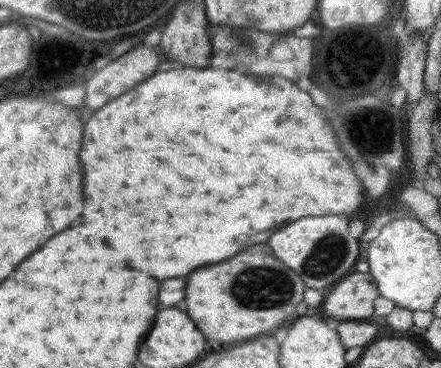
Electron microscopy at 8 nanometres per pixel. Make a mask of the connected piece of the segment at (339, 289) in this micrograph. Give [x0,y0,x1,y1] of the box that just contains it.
[324,274,380,320]

